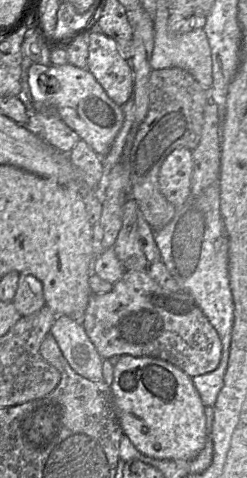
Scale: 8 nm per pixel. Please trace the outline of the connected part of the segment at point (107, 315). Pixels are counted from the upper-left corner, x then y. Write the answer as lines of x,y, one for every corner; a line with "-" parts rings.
147,270
126,271
110,292
91,294
82,326
104,360
123,355
157,358
176,366
190,378
214,371
221,360
221,340
194,299
186,292
160,287

